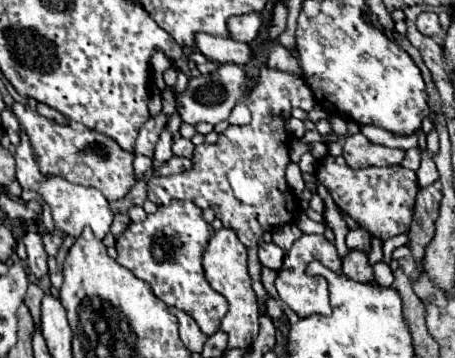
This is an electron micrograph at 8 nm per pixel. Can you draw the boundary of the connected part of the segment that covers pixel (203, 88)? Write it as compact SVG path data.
M219 64L219 68L211 74L189 78L189 86L177 96L177 114L183 122L195 126L199 122L217 124L221 120L227 120L233 106L241 100L245 94L245 72L237 64Z

